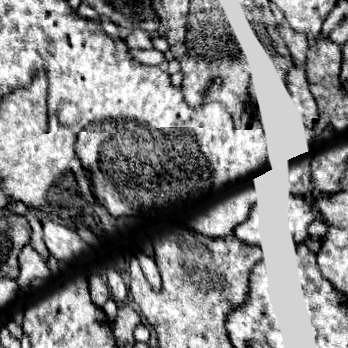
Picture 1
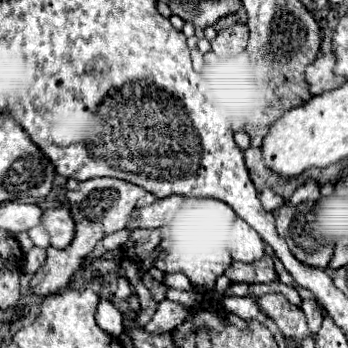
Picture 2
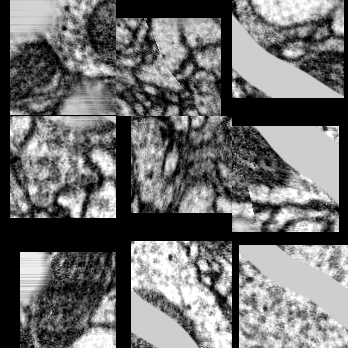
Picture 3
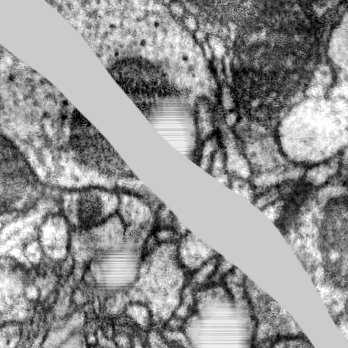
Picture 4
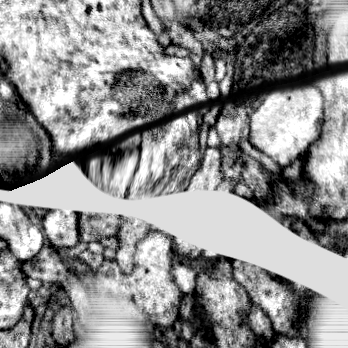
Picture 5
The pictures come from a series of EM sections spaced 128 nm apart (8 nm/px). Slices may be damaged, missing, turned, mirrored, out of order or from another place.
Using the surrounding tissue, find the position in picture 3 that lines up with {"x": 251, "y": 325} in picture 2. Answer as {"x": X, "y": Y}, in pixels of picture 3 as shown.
{"x": 19, "y": 199}

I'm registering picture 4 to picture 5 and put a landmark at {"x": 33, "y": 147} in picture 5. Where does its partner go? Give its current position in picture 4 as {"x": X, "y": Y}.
{"x": 5, "y": 164}

